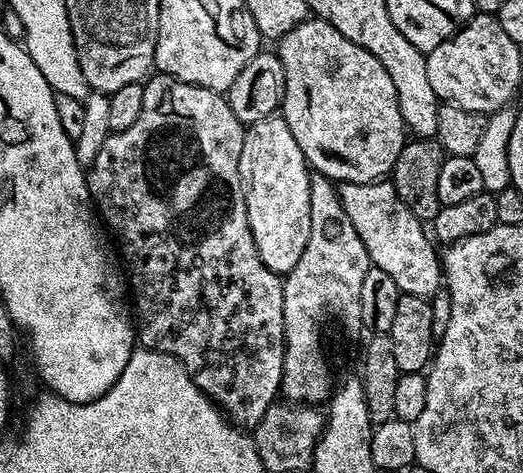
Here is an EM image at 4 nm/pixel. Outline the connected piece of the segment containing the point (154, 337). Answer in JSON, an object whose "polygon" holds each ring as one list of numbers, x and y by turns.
{"polygon":[[158,73,145,80,144,105,140,109,140,117,136,117,136,121,132,121,128,129,109,134,101,145,94,163,88,167,88,182,90,198,97,214,104,220,105,226,109,228,112,235,114,230,113,238,116,243,118,238,117,246,120,248,120,255,128,272,128,291,132,296,132,319,136,324,137,342,147,351,168,353,179,359,192,377,194,384,213,401,215,407,233,426,239,429,252,429,258,424,260,417,268,413,268,409,279,398,282,390,286,334,284,333,283,276,277,275,275,271,264,265,264,261,260,261,260,253,256,253,256,245,252,241,252,229,248,229,248,213,244,205,244,193,238,172,240,149,244,145,245,136,246,127,232,113,230,102,225,94]]}

